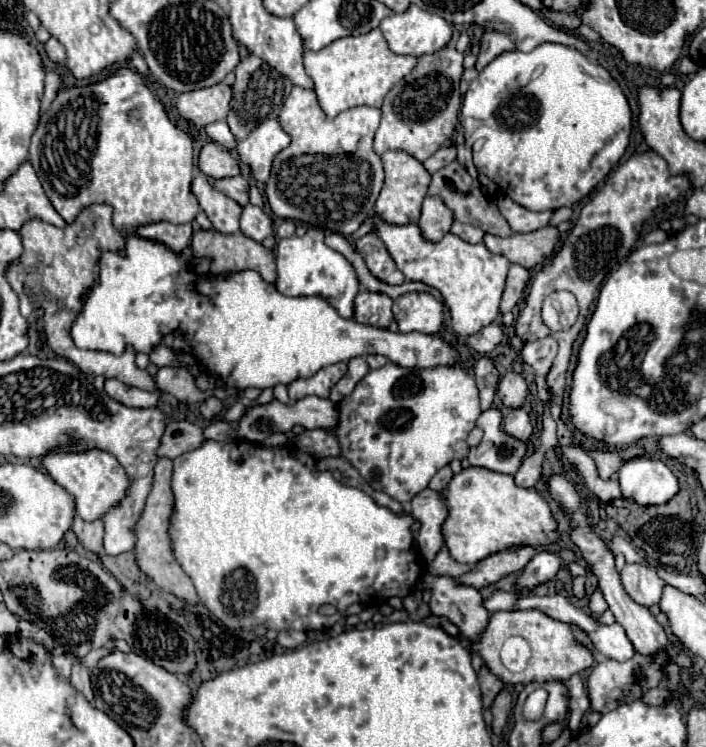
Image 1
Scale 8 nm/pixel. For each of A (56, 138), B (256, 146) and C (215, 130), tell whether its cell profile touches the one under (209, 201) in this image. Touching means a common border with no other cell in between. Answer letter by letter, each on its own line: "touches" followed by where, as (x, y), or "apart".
A: touches (192, 192)
B: apart
C: apart

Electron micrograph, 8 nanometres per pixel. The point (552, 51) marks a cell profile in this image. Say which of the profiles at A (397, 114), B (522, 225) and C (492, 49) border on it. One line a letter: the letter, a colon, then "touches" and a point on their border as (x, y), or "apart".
A: touches (459, 111)
B: touches (522, 205)
C: touches (494, 58)

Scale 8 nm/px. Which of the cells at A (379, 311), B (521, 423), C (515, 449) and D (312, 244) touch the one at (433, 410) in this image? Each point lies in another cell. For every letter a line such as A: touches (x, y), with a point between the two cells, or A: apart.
A: apart
B: apart
C: touches (477, 419)
D: apart

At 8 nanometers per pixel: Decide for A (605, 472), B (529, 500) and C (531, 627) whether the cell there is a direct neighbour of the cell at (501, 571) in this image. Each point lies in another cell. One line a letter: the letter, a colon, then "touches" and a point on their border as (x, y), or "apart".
A: apart
B: touches (505, 549)
C: apart

